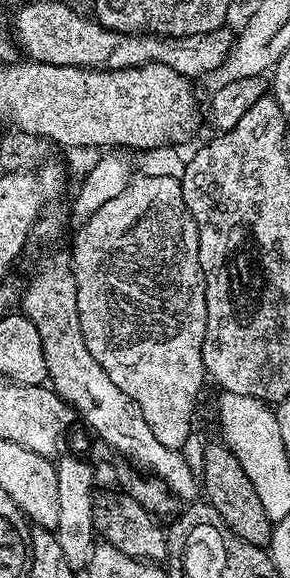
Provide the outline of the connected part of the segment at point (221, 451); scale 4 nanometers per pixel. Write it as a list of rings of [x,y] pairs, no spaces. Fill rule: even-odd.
[[[217,444],[208,446],[202,453],[200,489],[205,500],[237,537],[253,545],[269,546],[272,522],[268,511],[264,511],[264,503],[260,503],[260,495],[256,495],[256,487],[252,487],[252,479],[244,475],[244,467],[240,467],[234,452],[225,444]]]

